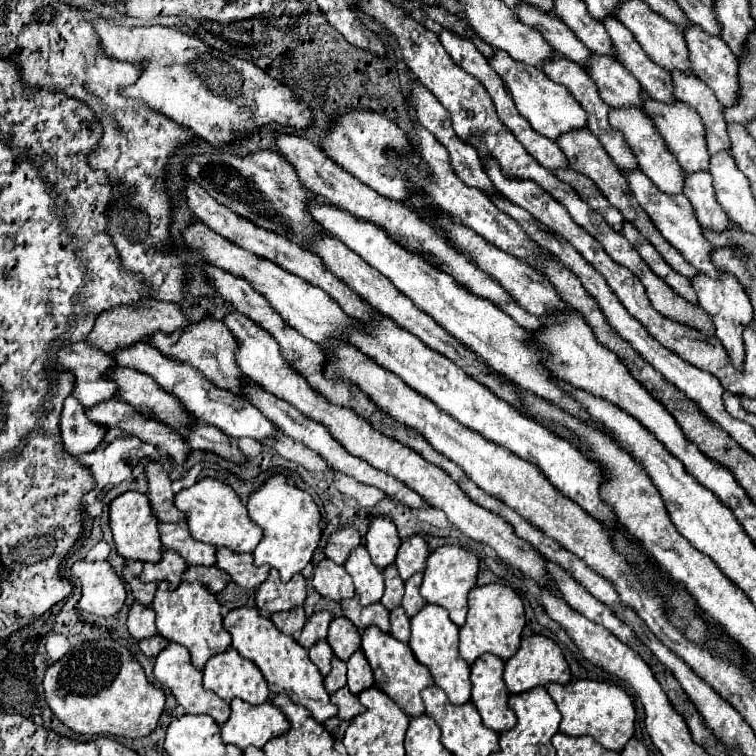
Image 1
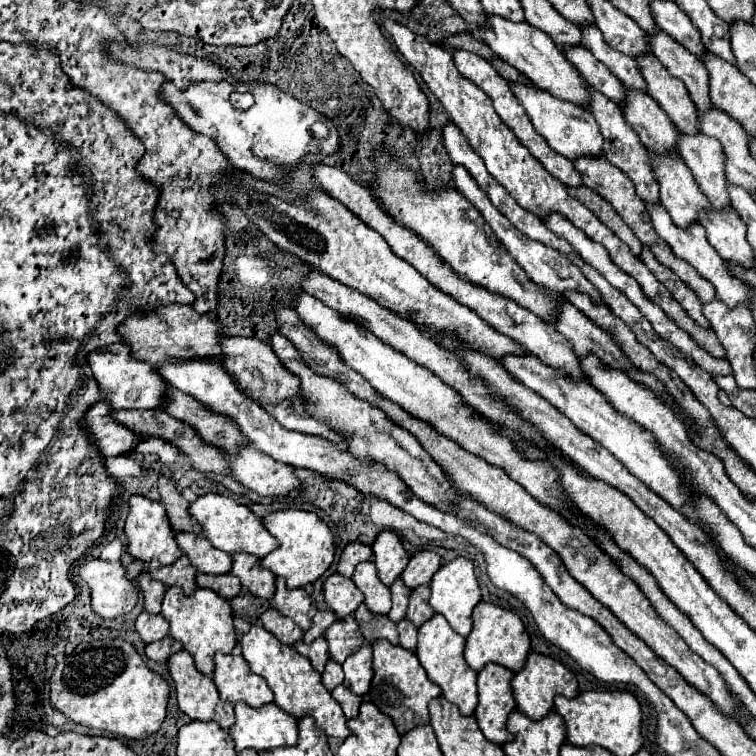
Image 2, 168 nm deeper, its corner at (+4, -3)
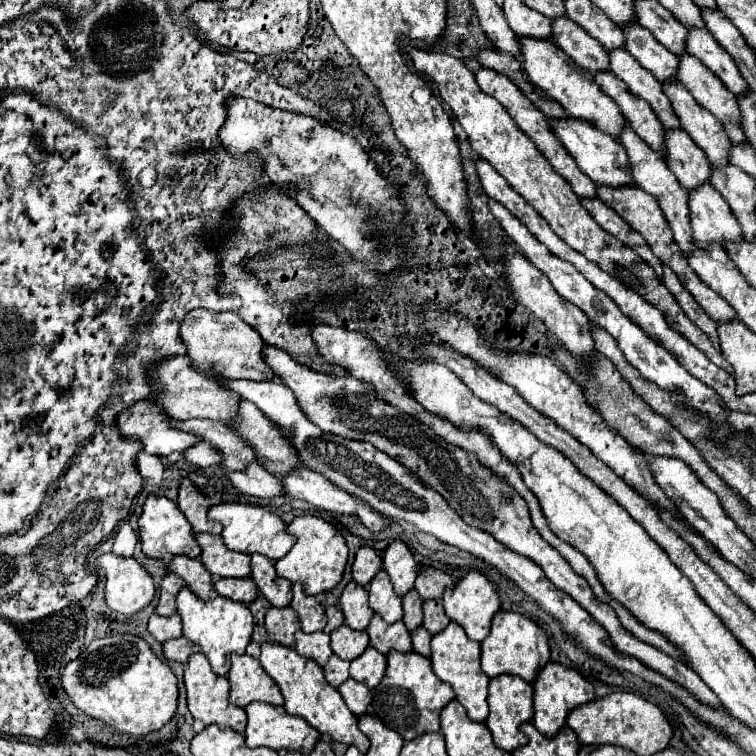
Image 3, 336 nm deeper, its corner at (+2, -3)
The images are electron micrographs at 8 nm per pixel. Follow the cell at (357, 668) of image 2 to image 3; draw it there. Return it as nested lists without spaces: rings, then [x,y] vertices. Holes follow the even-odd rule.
[[[367,647],[365,653],[351,661],[351,677],[355,681],[367,683],[367,687],[377,687],[383,679],[387,669],[387,657],[381,655],[377,649]]]

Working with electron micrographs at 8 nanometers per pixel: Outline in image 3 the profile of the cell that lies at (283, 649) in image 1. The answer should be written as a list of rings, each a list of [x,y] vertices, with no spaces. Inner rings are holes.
[[[265,643],[261,645],[261,657],[259,657],[263,669],[267,671],[269,677],[275,679],[279,685],[283,699],[285,699],[285,709],[291,715],[303,717],[311,727],[315,727],[319,733],[327,733],[333,741],[345,743],[345,745],[355,745],[361,753],[369,751],[369,739],[359,731],[359,717],[349,711],[345,705],[341,693],[327,685],[323,677],[323,669],[307,657],[301,657],[297,651],[275,645],[275,643]]]

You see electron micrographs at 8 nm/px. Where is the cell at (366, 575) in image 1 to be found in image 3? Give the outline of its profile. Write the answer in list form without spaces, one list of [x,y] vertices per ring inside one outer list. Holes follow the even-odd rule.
[[[379,571],[369,583],[369,607],[379,613],[385,623],[395,623],[403,617],[401,597],[395,595],[387,571]]]

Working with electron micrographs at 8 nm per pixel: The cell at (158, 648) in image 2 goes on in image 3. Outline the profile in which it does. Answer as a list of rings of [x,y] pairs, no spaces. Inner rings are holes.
[[[179,637],[179,639],[171,639],[167,643],[163,643],[163,653],[169,661],[179,661],[179,663],[187,663],[191,653],[195,653],[197,647],[185,639],[185,637]]]

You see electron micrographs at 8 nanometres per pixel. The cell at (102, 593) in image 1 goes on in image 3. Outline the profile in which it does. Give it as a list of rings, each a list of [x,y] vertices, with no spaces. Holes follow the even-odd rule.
[[[105,553],[97,559],[97,565],[105,571],[105,599],[113,611],[131,615],[153,601],[157,587],[147,569],[133,557]]]

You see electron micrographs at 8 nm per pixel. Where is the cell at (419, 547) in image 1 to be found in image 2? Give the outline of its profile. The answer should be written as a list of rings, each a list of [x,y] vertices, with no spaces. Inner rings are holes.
[[[419,551],[411,555],[407,567],[401,573],[401,579],[405,581],[407,587],[419,587],[419,585],[429,585],[429,579],[441,565],[441,557],[433,551]]]

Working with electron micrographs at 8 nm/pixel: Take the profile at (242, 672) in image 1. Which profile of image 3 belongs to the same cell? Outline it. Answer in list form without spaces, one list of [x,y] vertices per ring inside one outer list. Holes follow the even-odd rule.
[[[231,655],[231,693],[229,701],[237,707],[247,707],[253,701],[283,705],[283,695],[277,683],[263,671],[261,663],[249,655]]]

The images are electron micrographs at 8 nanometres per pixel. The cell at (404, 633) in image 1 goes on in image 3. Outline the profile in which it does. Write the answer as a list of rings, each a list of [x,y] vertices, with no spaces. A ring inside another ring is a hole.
[[[419,627],[415,631],[411,631],[411,637],[413,637],[413,649],[419,653],[419,655],[425,655],[429,657],[431,655],[431,633],[425,629],[425,627]]]

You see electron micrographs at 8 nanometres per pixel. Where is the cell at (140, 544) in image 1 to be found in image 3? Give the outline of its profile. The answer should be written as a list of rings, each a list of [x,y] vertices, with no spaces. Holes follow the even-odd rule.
[[[149,495],[143,505],[143,515],[139,517],[139,537],[143,545],[143,553],[147,557],[163,559],[165,555],[187,555],[187,557],[199,557],[201,547],[195,539],[193,527],[187,521],[187,517],[179,511],[177,503],[173,503],[167,497]]]

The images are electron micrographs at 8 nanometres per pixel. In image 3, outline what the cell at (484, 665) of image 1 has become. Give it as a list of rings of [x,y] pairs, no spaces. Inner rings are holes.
[[[503,675],[503,677],[495,677],[489,683],[489,717],[485,721],[485,725],[489,727],[489,731],[493,733],[493,741],[499,749],[503,751],[515,751],[519,747],[523,747],[527,743],[527,737],[523,735],[523,731],[519,729],[523,723],[533,719],[533,685],[513,677],[513,675]]]

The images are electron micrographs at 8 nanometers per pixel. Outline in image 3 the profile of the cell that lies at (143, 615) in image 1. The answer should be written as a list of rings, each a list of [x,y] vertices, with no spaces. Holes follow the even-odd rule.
[[[157,613],[151,615],[149,619],[149,633],[157,639],[157,641],[169,641],[169,639],[177,639],[183,635],[183,627],[179,623],[179,615],[171,615],[171,617],[159,617]]]

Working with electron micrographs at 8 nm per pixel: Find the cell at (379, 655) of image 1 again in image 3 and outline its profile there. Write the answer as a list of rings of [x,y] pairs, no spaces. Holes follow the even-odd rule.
[[[391,651],[387,655],[387,671],[381,683],[373,689],[373,703],[371,713],[383,721],[385,727],[397,731],[405,741],[411,741],[419,735],[439,731],[439,715],[441,709],[455,699],[453,687],[441,681],[431,667],[431,661],[415,651],[411,653],[397,653]]]

